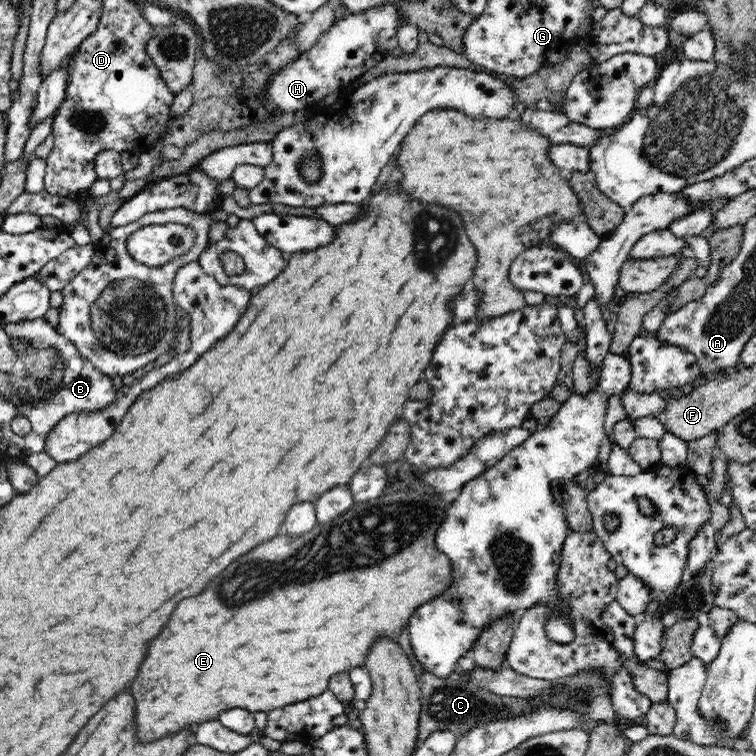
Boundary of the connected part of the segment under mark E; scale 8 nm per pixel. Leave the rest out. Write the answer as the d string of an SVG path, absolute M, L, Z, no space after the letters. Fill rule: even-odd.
M422 487L421 490L414 488L404 488L394 494L384 494L380 498L354 503L351 510L347 510L342 516L327 522L326 524L317 524L310 532L299 537L290 537L290 535L280 534L274 536L272 540L256 546L252 552L244 554L242 558L234 560L216 580L208 584L208 588L202 590L202 594L182 600L176 610L172 612L172 618L168 620L166 628L158 634L148 644L146 658L140 666L140 672L136 680L130 684L130 692L136 698L136 724L138 724L138 740L140 742L154 742L164 738L166 734L174 734L178 730L208 722L208 720L218 720L218 714L230 708L244 708L250 712L270 712L276 708L284 708L288 704L308 700L313 696L318 696L321 692L328 689L328 680L336 672L346 672L354 666L363 666L365 656L372 646L372 642L380 636L396 638L400 630L407 624L408 618L412 612L428 602L432 596L440 594L444 588L450 584L450 570L452 563L444 553L436 549L434 545L434 534L439 528L440 518L444 514L444 508L448 506L446 501L440 499L440 495L426 493L428 487ZM318 562L326 562L328 570L316 570Z

